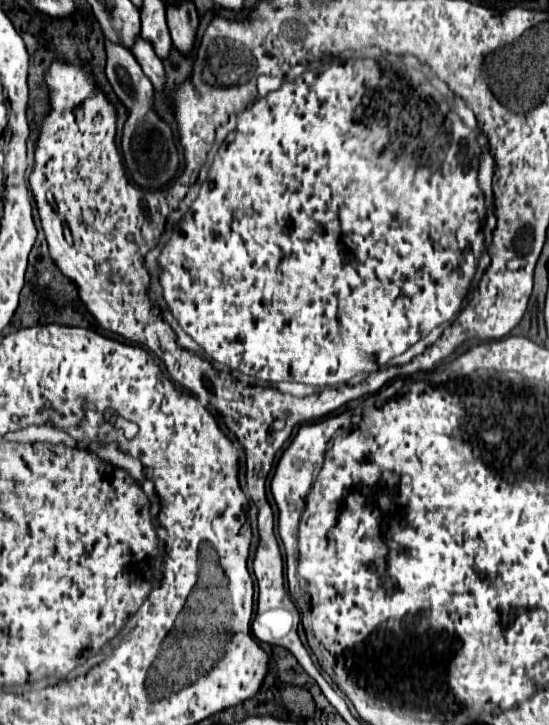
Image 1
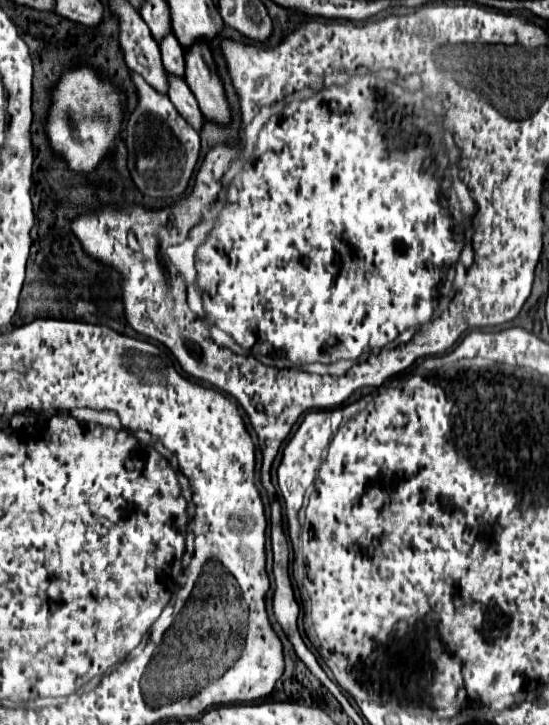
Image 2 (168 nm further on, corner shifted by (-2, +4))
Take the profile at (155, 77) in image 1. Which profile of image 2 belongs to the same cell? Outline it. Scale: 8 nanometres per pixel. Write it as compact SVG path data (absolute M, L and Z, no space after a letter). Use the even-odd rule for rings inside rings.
M169 75L169 99L175 109L183 115L183 119L193 125L195 131L203 129L203 115L197 107L195 95L189 91L187 83L175 75Z

